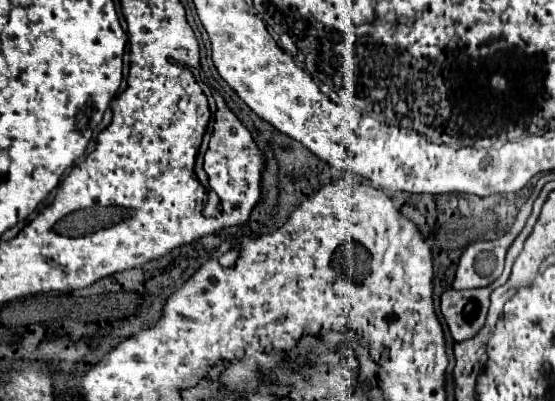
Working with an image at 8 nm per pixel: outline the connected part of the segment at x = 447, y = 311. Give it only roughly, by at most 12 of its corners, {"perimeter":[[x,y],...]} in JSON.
{"perimeter":[[506,282],[474,290],[446,290],[440,312],[456,342],[484,324],[488,296]]}

